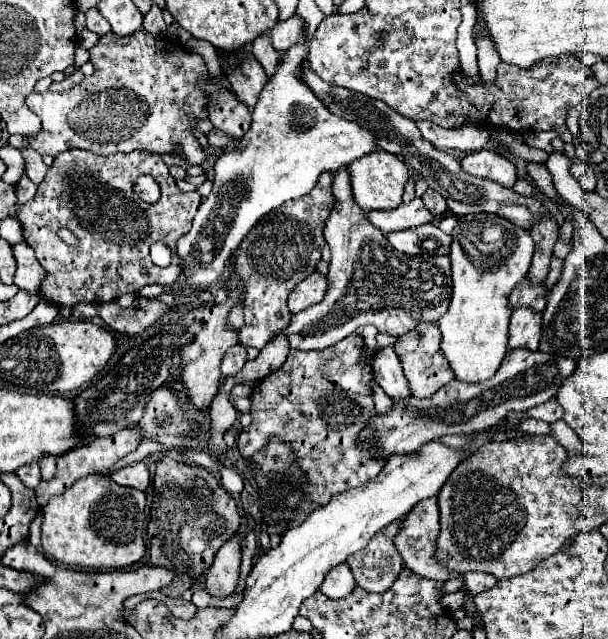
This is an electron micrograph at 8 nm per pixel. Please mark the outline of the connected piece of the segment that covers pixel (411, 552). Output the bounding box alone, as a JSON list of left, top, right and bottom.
[395,497,461,581]

